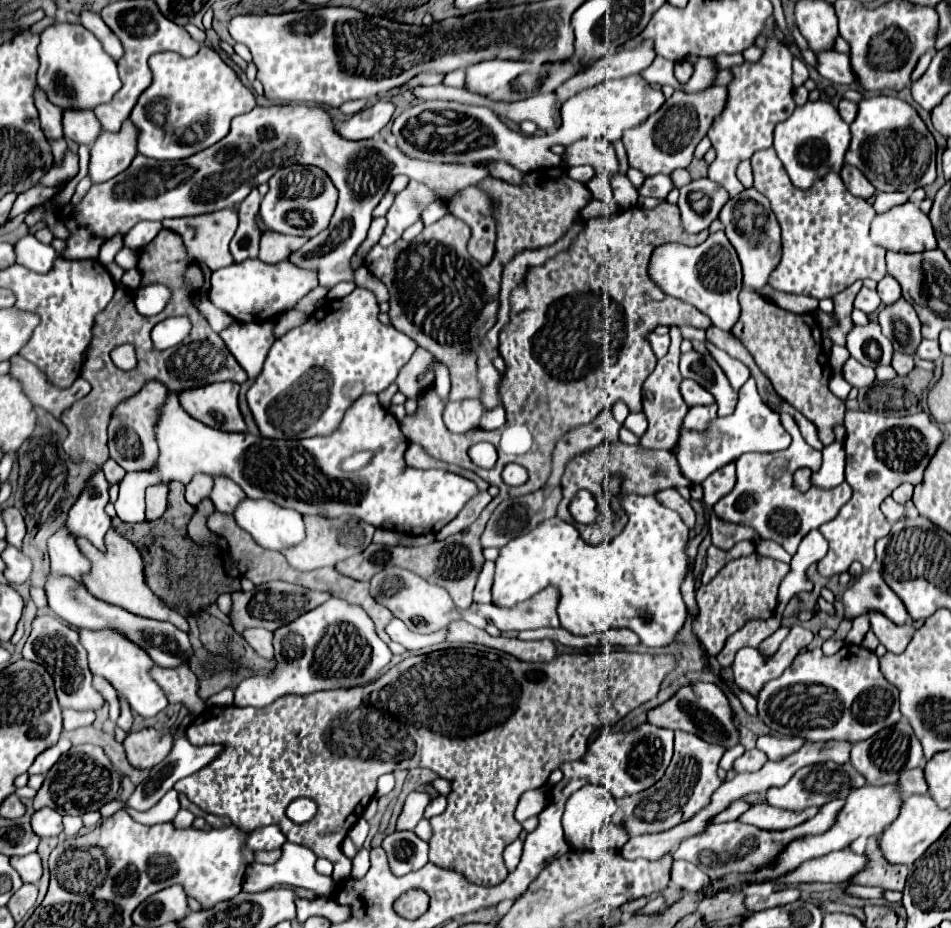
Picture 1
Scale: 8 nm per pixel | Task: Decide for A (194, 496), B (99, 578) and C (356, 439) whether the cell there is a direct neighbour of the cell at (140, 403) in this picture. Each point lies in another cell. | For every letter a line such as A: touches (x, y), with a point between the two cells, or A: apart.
A: apart
B: apart
C: touches (156, 440)

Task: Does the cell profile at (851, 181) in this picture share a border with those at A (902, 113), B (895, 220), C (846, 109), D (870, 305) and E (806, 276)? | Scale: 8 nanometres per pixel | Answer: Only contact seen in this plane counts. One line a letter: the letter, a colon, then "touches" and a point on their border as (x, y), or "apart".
A: touches (863, 175)
B: apart
C: apart
D: apart
E: touches (849, 190)

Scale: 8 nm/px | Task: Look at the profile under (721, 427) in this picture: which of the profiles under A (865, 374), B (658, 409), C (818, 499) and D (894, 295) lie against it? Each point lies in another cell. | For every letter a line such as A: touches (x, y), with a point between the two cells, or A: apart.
A: apart
B: touches (677, 442)
C: touches (772, 451)
D: apart

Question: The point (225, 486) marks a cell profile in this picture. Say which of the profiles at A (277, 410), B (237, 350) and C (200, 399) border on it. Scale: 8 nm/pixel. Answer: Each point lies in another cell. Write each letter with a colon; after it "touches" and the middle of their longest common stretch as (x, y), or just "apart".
A: apart
B: apart
C: apart

